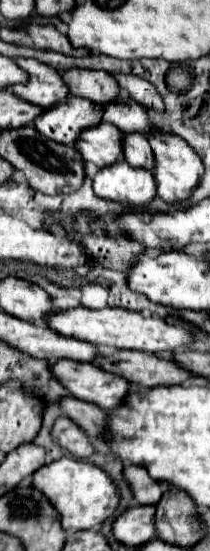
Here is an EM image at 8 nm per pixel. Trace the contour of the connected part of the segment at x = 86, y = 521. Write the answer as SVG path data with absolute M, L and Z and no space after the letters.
M62 457L58 461L52 461L50 465L42 465L32 475L32 483L42 491L42 495L46 495L46 499L50 499L50 503L58 507L60 523L66 533L100 529L102 521L114 513L120 499L116 485L100 467L76 457Z

